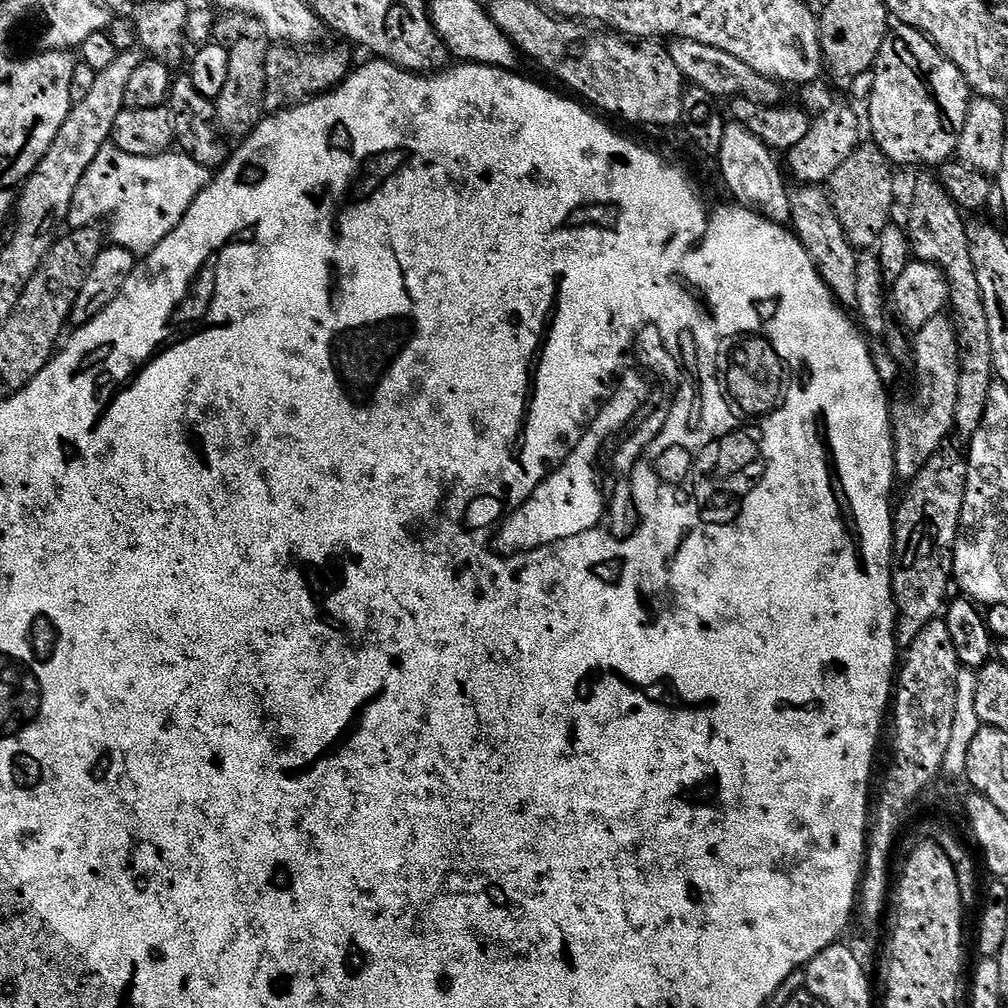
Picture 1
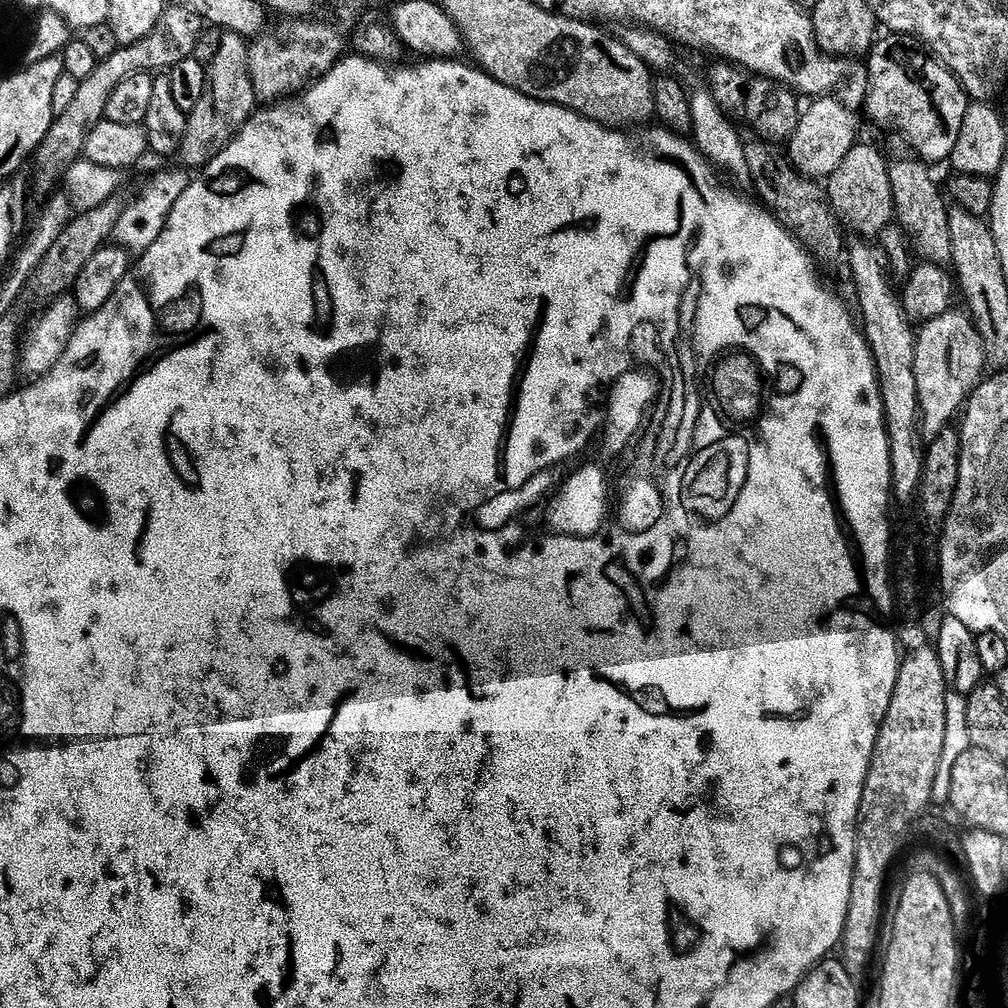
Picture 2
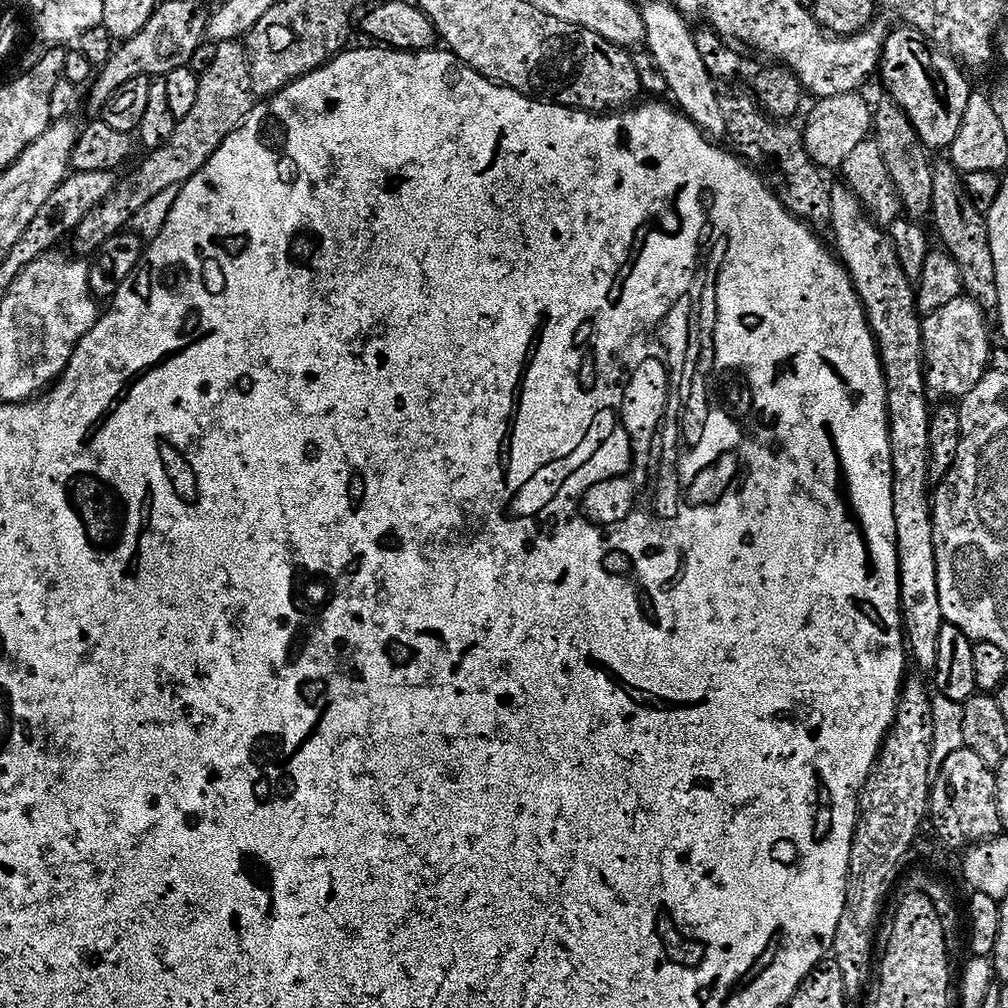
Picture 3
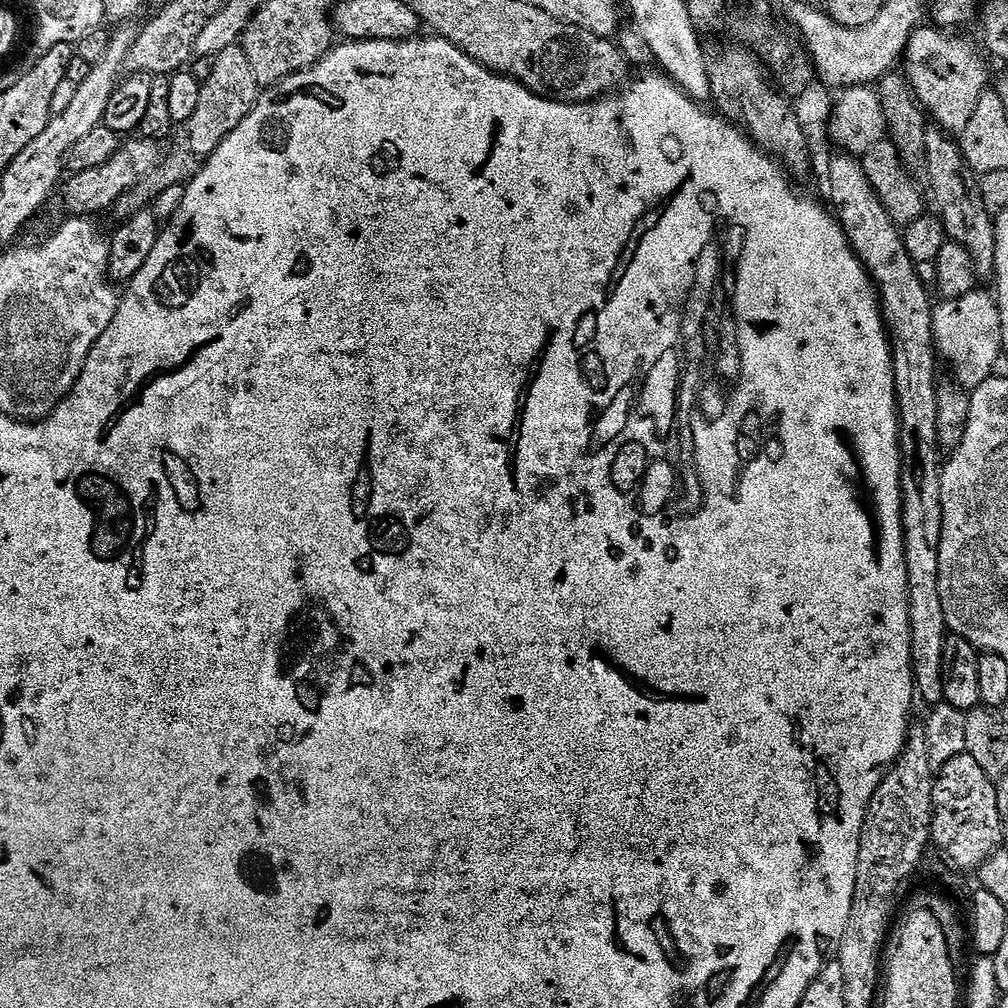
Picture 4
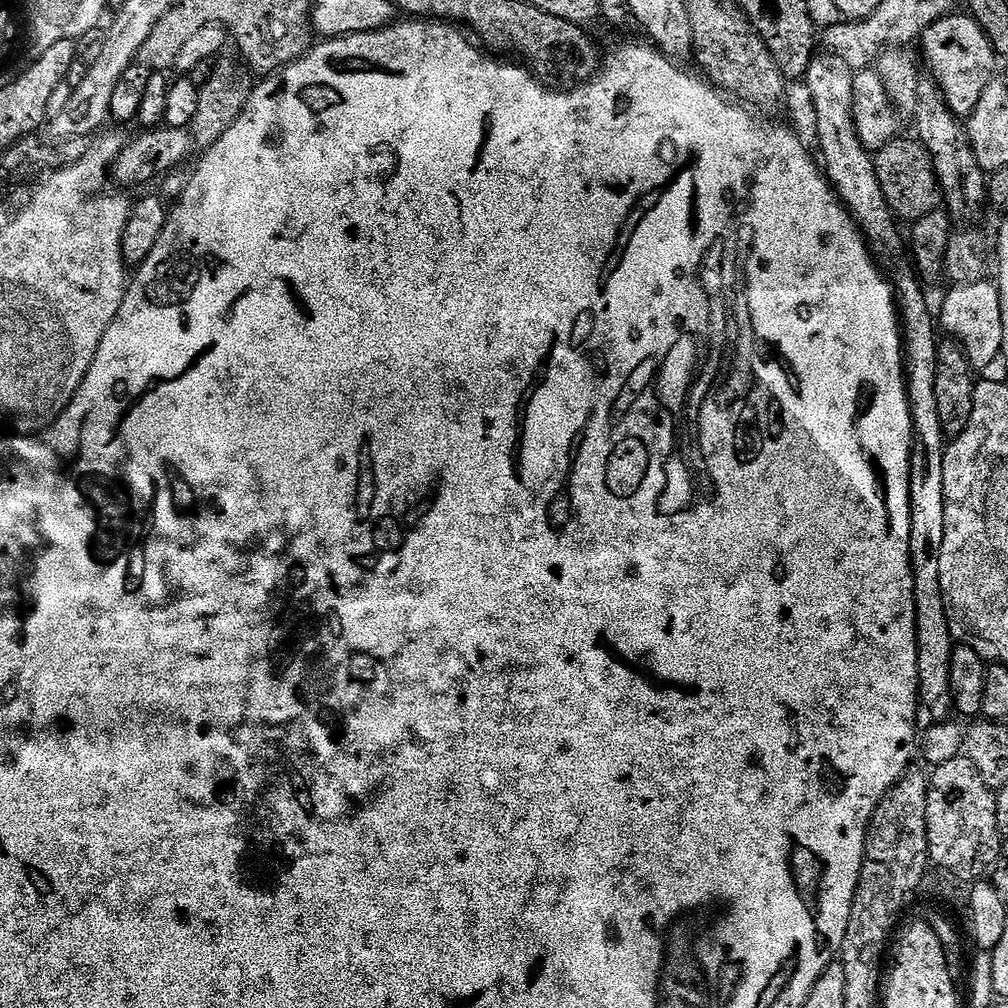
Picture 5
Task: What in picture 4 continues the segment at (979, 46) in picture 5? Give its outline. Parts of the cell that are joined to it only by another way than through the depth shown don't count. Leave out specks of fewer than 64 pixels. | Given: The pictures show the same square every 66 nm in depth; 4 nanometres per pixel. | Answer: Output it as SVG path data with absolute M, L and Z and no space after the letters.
M939 26L928 27L917 28L910 38L902 57L902 72L908 77L909 84L916 92L916 99L926 109L927 115L943 131L959 134L966 130L970 114L974 114L974 106L978 106L978 98L982 98L989 87L989 61L985 53L979 47L976 49L966 37L955 36L955 31Z

